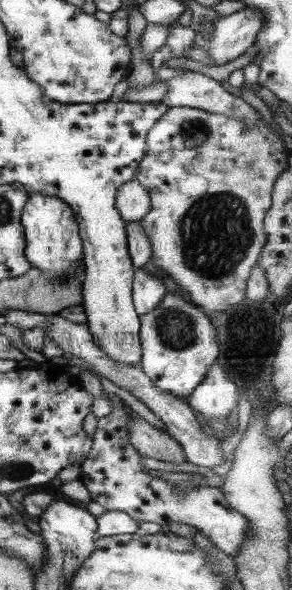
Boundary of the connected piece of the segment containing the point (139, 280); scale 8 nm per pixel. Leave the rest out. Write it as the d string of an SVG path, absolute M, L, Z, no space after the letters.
M145 267L135 268L132 279L132 301L138 315L151 313L167 294L163 281Z

